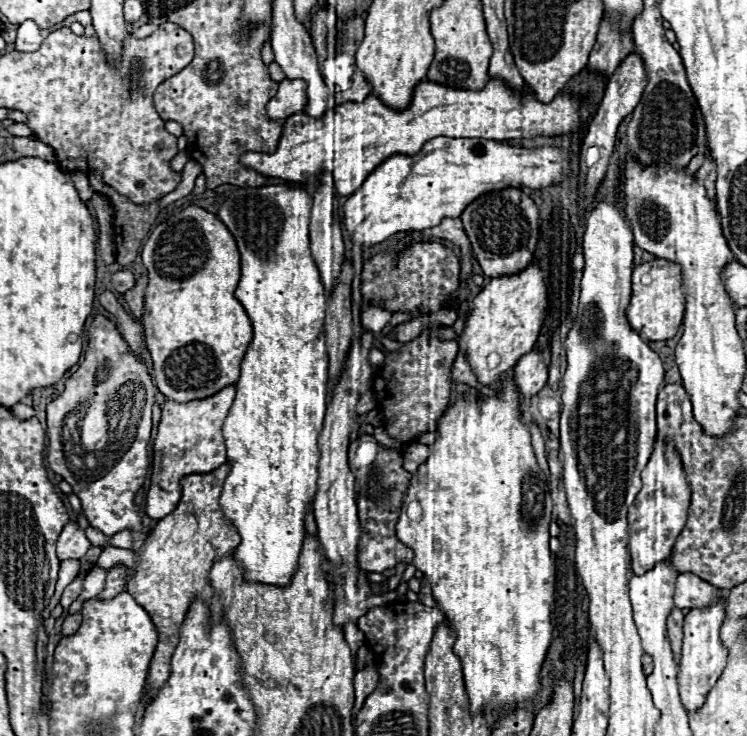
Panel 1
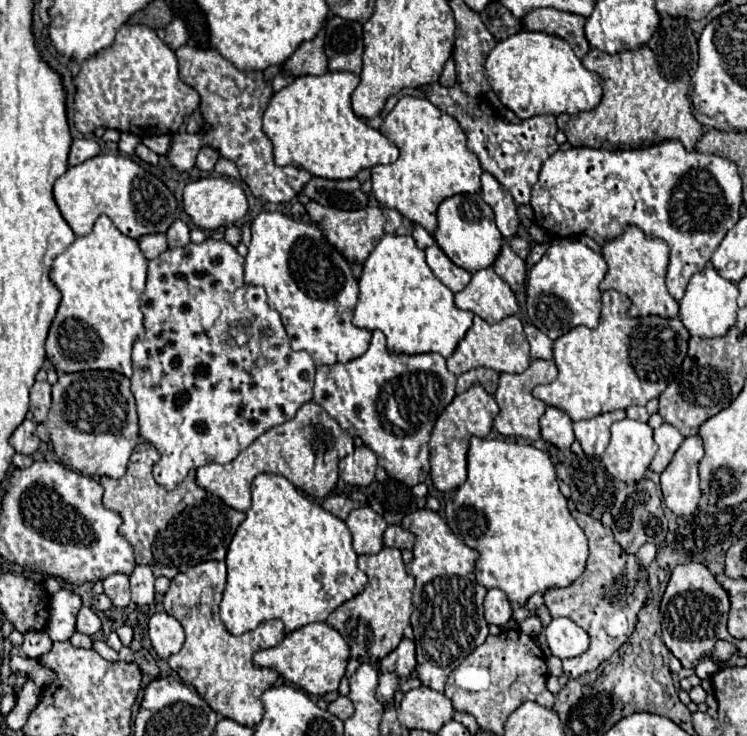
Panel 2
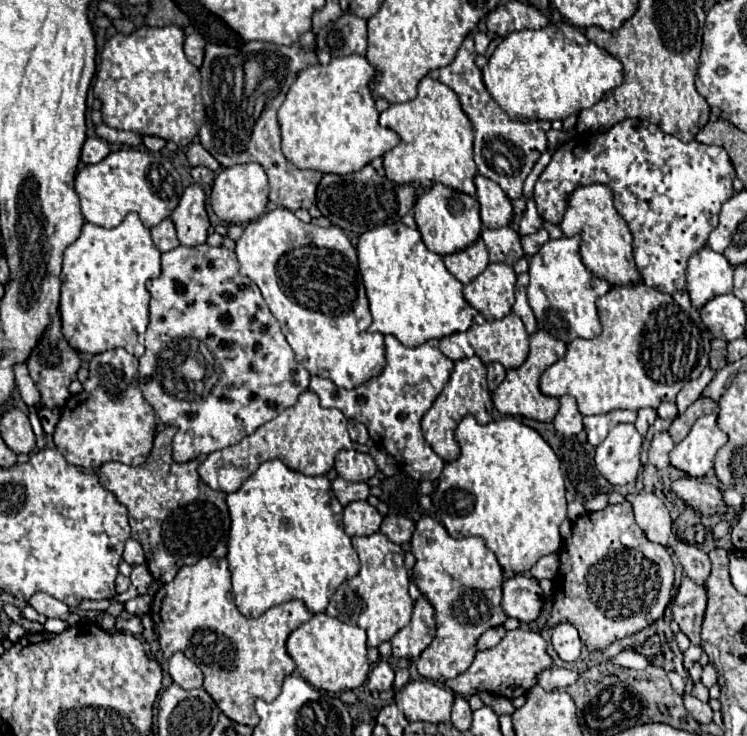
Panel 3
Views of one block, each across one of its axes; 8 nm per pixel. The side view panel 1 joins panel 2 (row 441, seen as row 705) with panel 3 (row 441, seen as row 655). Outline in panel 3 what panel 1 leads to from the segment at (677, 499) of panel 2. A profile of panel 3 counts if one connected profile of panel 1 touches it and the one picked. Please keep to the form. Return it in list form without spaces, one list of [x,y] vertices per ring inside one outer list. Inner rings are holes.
[[[718,414],[698,418],[688,436],[670,452],[670,464],[692,478],[702,478],[714,464],[714,454],[728,442],[716,424]]]

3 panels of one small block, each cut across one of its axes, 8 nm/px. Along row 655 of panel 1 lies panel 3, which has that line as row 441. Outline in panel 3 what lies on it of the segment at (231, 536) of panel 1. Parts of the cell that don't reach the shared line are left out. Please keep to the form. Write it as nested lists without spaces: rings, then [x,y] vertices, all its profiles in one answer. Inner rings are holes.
[[[172,426],[156,434],[146,464],[126,466],[120,462],[106,462],[98,472],[100,484],[114,492],[118,502],[128,508],[132,538],[142,544],[146,566],[158,582],[172,582],[182,566],[196,564],[206,556],[224,558],[230,530],[226,494],[212,492],[198,476],[198,466],[206,456],[190,462],[174,462],[174,434],[176,428]]]

